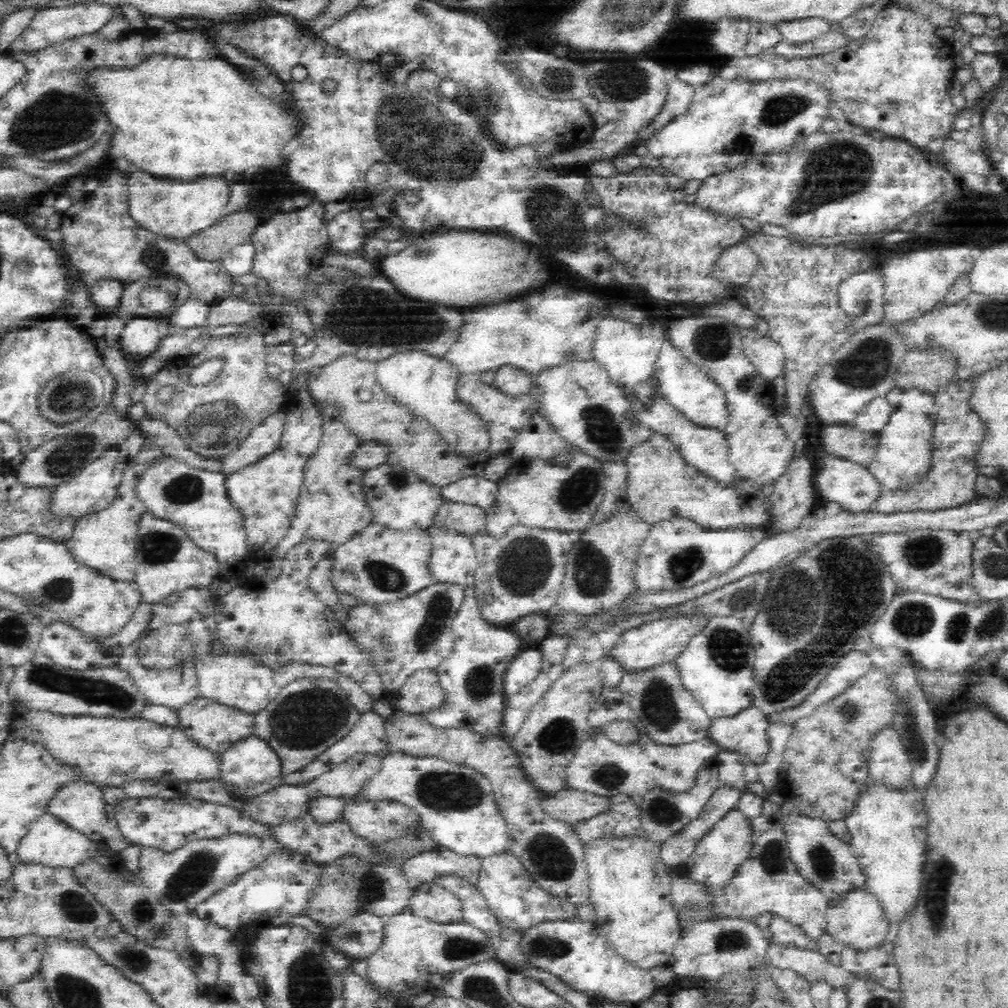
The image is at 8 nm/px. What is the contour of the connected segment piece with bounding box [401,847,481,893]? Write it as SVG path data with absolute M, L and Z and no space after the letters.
M447 848L422 852L401 862L406 878L412 888L430 880L436 873L459 876L474 893L481 893L478 880L481 858L476 855L461 855Z

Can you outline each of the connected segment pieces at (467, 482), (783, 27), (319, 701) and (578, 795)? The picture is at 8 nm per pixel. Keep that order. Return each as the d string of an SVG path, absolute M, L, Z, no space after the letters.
M464 476L452 483L446 482L441 487L444 499L468 502L485 507L494 502L498 492L497 482L480 476Z
M812 17L780 24L777 28L780 30L783 40L788 40L790 43L803 43L822 38L834 28L834 25L829 20Z
M303 676L287 682L268 705L255 712L255 734L268 744L279 760L276 786L284 785L288 776L302 772L307 764L346 736L361 713L338 677Z
M568 787L555 795L544 794L544 807L556 818L574 825L608 814L614 805L610 797Z

